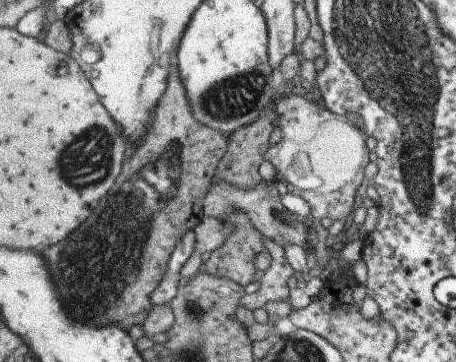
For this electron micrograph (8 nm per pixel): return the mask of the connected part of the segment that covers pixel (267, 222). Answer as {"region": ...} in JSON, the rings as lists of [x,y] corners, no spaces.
{"region":[[[275,180],[262,181],[259,187],[252,190],[244,190],[244,188],[236,188],[232,184],[213,184],[209,188],[209,194],[204,200],[204,212],[206,216],[212,216],[220,221],[228,218],[234,212],[244,212],[250,216],[254,226],[266,238],[276,240],[276,244],[280,244],[282,248],[286,248],[288,244],[296,244],[307,248],[308,240],[308,223],[302,220],[296,214],[292,214],[290,210],[282,204],[280,192]]]}

